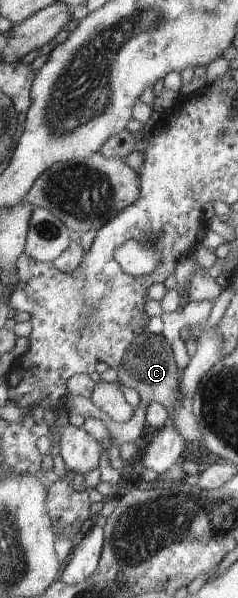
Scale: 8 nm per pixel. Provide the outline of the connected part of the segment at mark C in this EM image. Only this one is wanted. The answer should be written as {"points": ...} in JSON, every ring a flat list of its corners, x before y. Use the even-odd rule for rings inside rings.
{"points":[[145,330,142,335,138,335,130,345,118,374,118,382,126,388,136,390,141,400,146,401,149,405,154,402,162,403,170,412,170,416,174,418,176,429,185,441,192,443,192,441,202,440,204,433,198,425,196,415,191,408,178,399,181,392,180,369,175,359,174,349,162,333,154,335]]}

